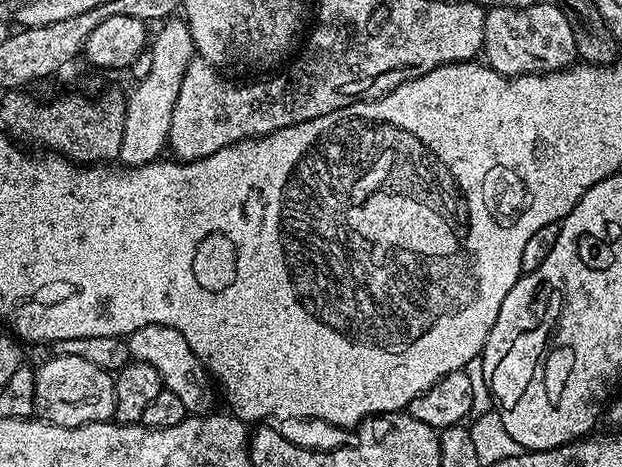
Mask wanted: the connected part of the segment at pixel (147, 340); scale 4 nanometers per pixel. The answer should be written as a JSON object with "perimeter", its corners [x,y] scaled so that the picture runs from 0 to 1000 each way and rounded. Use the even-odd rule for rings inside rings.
{"perimeter":[[[265,696],[228,700],[222,709],[207,713],[203,728],[206,764],[215,773],[241,777],[241,786],[248,786],[248,794],[254,794],[254,803],[260,803],[264,831],[280,837],[280,846],[286,846],[286,854],[293,854],[304,887],[333,889],[342,882],[342,809],[318,769],[318,760],[312,760],[312,752],[305,752],[305,734],[299,734],[299,726],[293,726],[293,717],[286,717],[286,709],[280,709],[280,700]]]}

